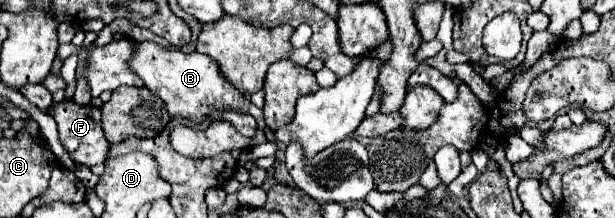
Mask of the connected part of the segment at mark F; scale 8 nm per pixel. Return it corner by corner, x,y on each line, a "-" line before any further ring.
63,101
59,105
49,107
49,115
57,123
61,145
65,147
65,151
71,155
71,159
75,163
87,165
87,167
93,167
97,163
105,163
107,151
109,151
109,141
105,139
105,135
101,131
101,111
97,107
89,107
89,105
83,107
73,101

